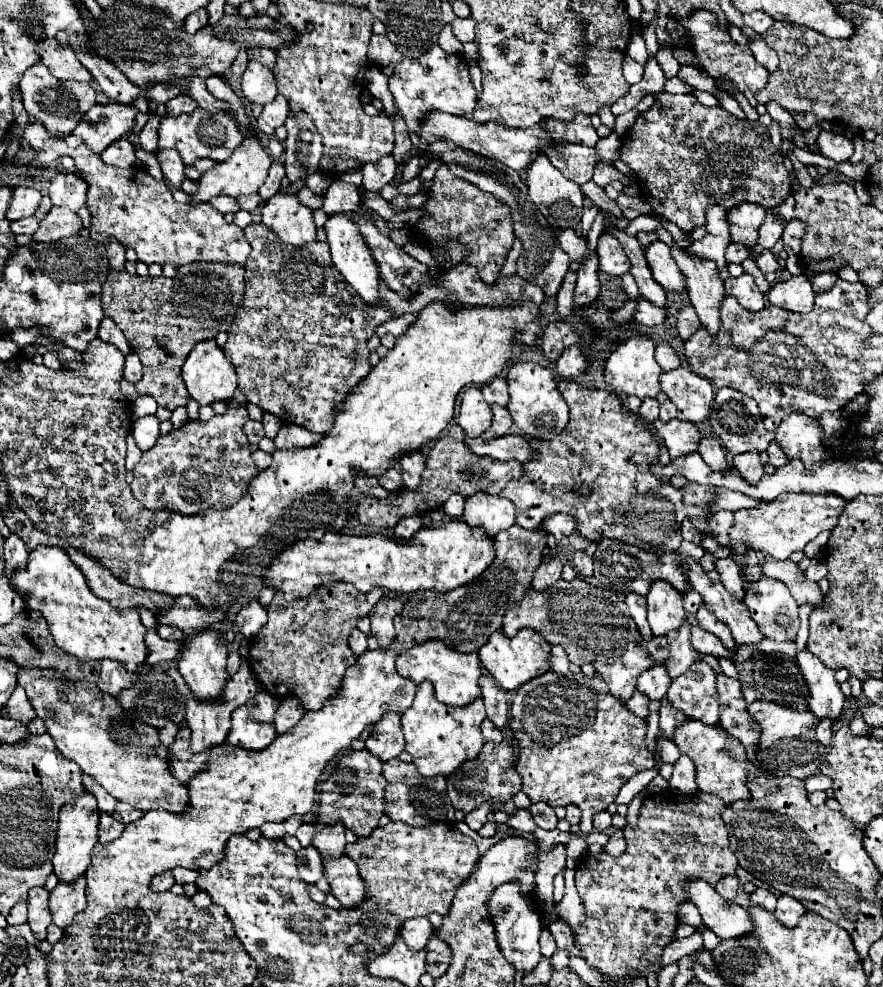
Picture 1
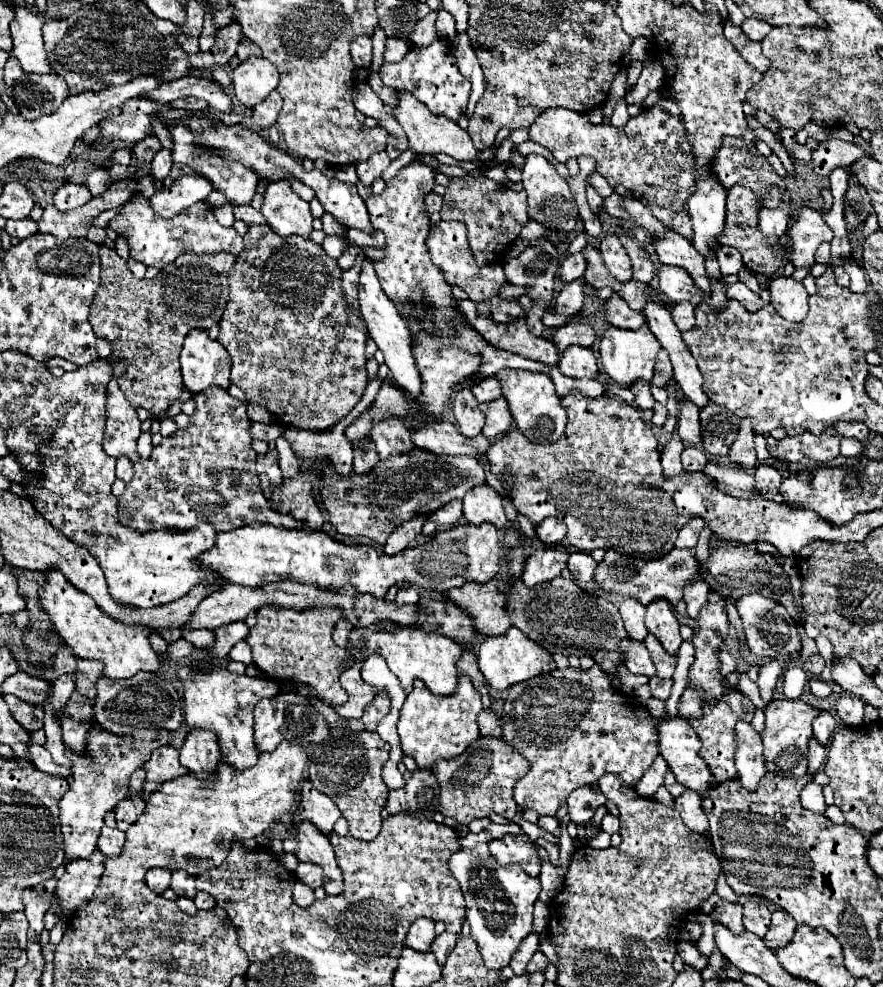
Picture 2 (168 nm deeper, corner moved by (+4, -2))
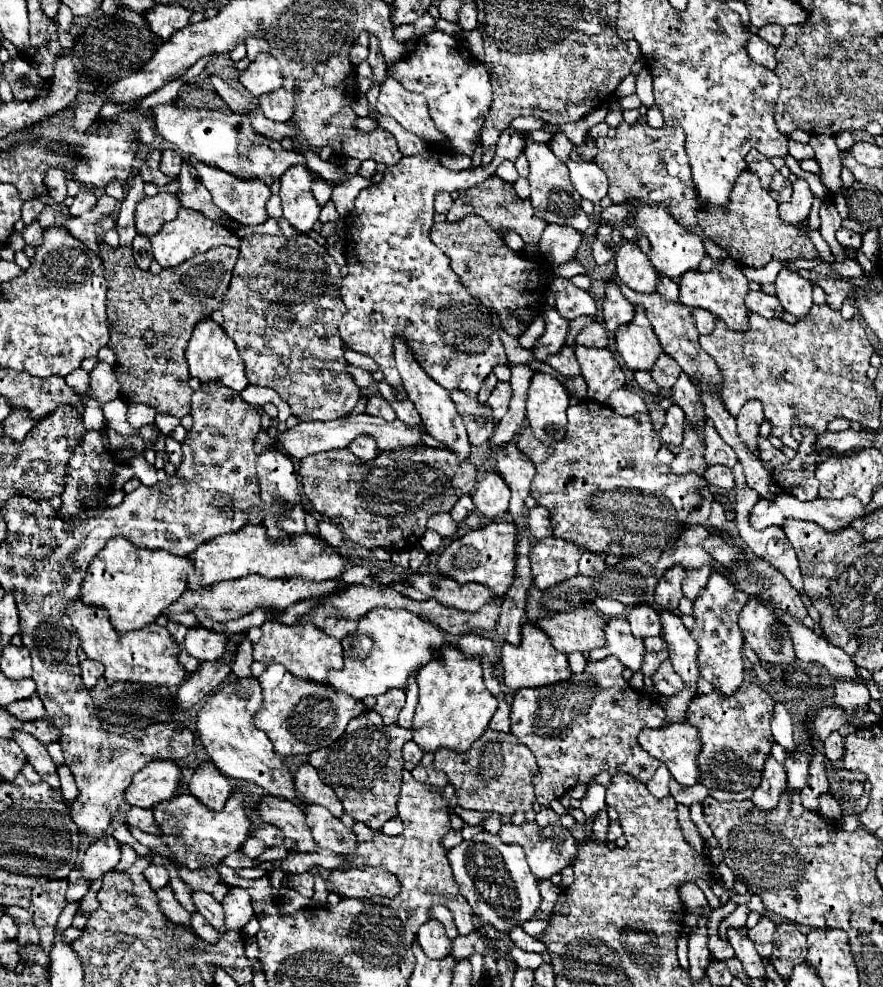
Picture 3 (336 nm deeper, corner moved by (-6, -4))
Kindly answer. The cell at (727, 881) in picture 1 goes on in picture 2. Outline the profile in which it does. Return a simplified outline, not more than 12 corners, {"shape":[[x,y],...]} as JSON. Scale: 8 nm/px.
{"shape":[[717,893],[703,901],[701,911],[713,921],[743,933],[743,907]]}

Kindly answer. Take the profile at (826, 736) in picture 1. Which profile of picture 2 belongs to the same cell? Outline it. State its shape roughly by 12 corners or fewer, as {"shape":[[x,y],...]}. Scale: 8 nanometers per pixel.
{"shape":[[809,741],[807,775],[815,775],[825,763],[825,747]]}

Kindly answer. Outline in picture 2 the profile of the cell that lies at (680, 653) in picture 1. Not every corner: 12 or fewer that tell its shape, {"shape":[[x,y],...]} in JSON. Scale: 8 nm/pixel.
{"shape":[[649,633],[643,641],[657,675],[671,679],[677,655],[667,655]]}

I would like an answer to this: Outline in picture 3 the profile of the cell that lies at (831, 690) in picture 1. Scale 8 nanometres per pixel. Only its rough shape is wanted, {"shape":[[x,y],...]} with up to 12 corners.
{"shape":[[833,731],[825,739],[825,755],[837,761],[843,755],[843,737]]}

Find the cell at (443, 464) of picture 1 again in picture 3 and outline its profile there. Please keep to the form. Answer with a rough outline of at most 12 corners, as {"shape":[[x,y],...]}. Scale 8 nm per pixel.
{"shape":[[349,449],[299,463],[305,495],[353,543],[421,541],[473,493],[449,449]]}

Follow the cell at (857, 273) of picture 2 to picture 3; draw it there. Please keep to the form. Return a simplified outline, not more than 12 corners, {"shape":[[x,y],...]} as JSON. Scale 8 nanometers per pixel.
{"shape":[[853,259],[833,263],[839,277],[861,277],[861,265]]}

